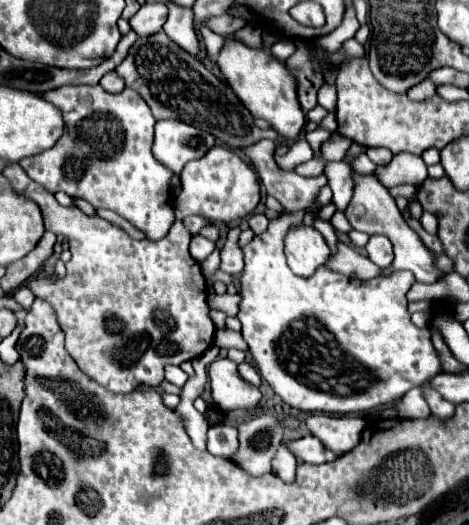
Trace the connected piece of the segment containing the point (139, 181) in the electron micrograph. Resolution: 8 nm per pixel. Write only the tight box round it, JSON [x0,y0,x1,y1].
[19,86,175,240]

